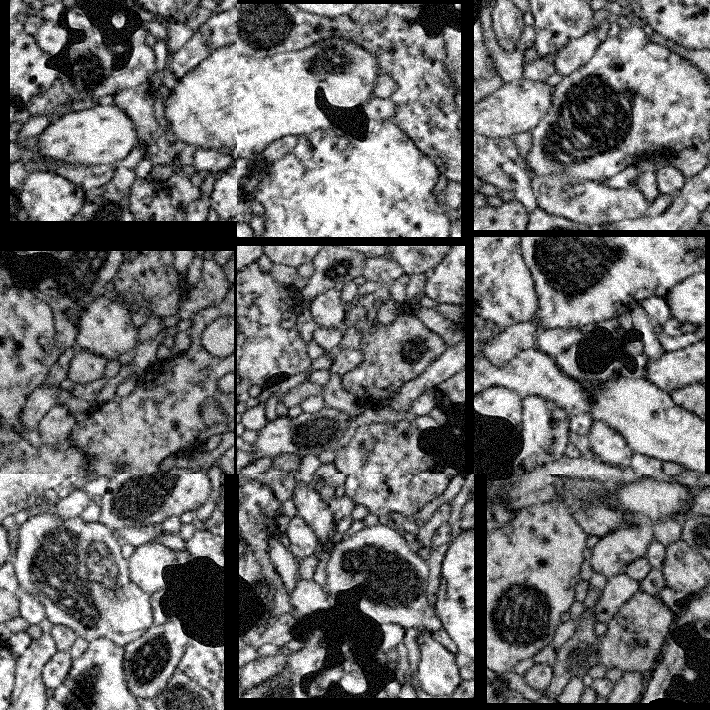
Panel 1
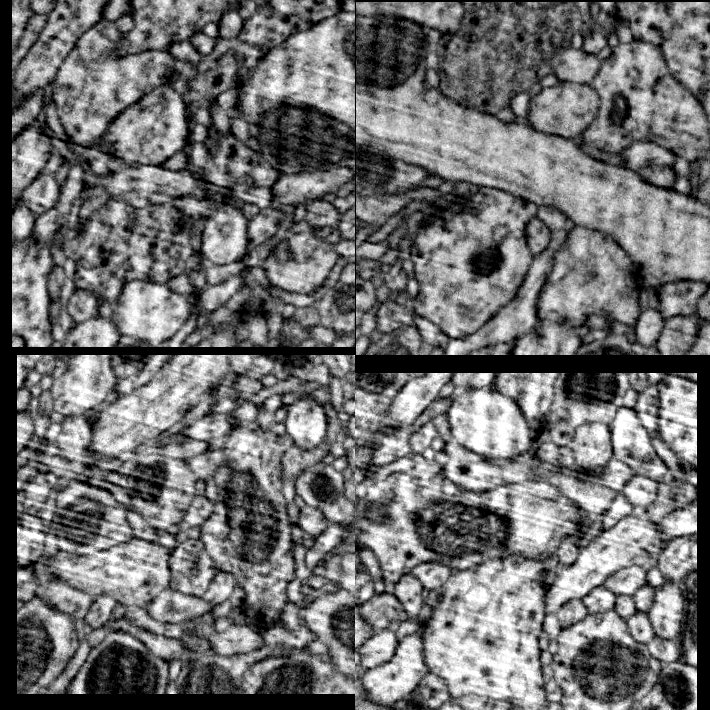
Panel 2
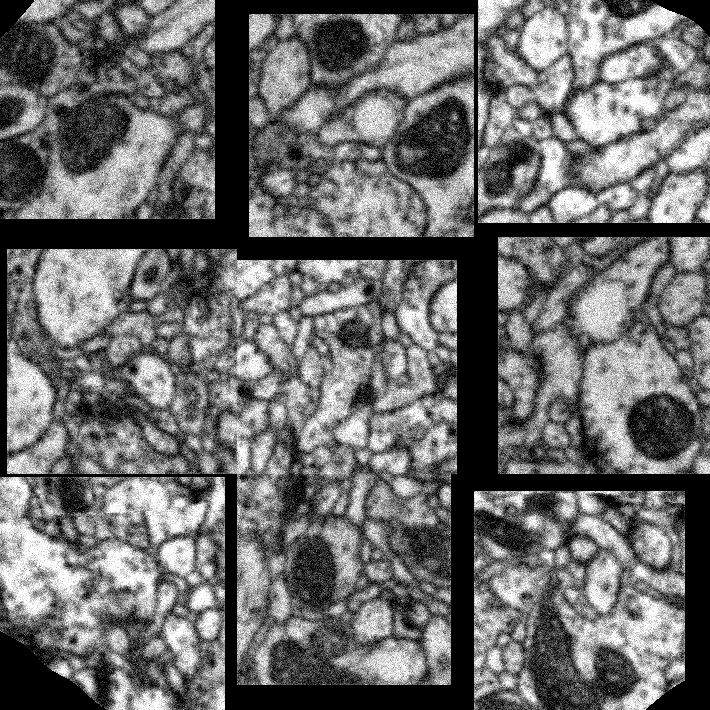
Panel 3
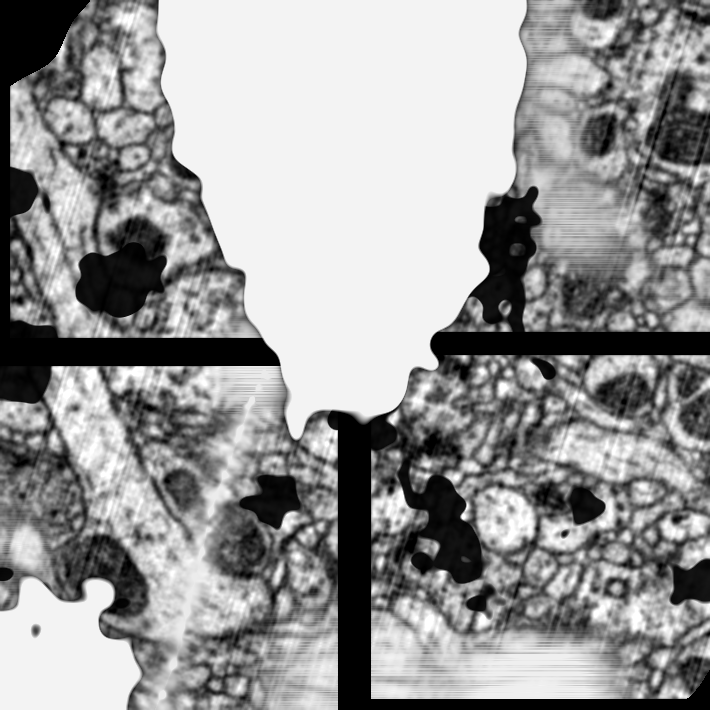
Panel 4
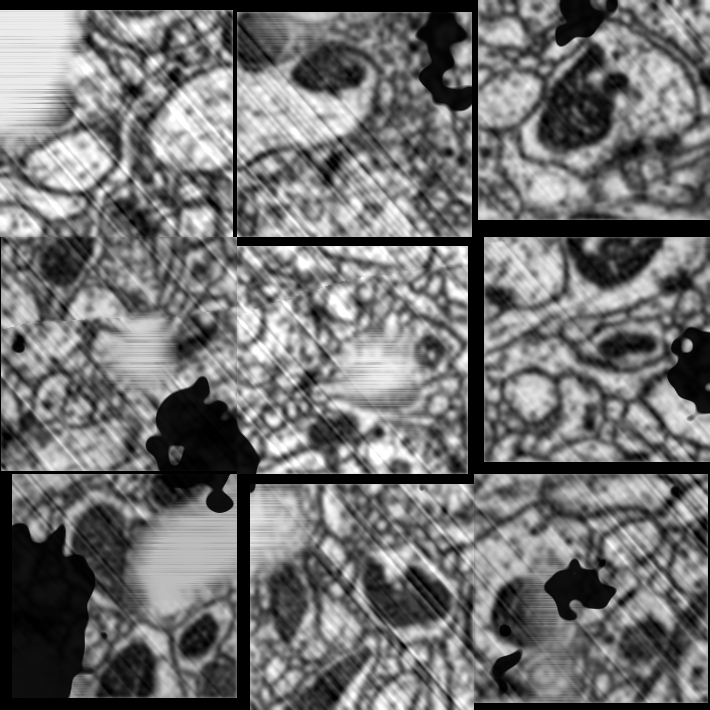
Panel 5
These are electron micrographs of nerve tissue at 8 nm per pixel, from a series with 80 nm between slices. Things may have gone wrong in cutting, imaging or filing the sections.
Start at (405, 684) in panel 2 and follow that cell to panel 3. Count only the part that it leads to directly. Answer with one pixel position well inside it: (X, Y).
(602, 584)

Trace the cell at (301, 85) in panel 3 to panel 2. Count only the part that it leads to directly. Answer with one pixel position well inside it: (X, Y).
(564, 110)

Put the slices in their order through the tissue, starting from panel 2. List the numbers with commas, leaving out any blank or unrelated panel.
2, 4, 3, 5, 1

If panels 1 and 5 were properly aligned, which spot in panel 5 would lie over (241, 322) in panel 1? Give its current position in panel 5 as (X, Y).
(262, 319)

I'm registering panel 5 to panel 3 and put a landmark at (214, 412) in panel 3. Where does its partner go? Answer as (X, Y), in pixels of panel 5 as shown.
(217, 291)

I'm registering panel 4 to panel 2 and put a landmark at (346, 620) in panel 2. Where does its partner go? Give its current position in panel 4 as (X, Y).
(598, 143)

